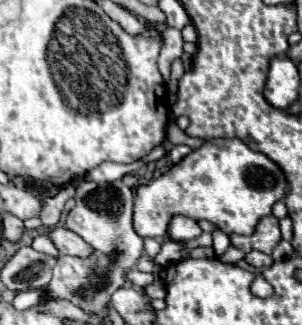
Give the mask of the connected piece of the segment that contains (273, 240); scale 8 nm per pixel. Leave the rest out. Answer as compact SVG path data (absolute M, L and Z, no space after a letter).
M268 214L268 216L264 216L258 222L256 230L250 236L232 234L230 240L232 240L232 246L236 246L236 248L240 248L244 252L250 252L254 248L254 250L260 250L260 252L270 254L274 250L274 246L282 240L278 218L272 216L272 214Z

